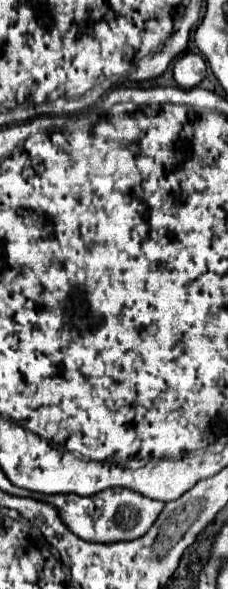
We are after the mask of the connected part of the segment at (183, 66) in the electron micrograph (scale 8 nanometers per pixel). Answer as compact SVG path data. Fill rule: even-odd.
M191 52L181 56L173 66L175 80L181 88L195 88L205 78L205 72L207 72L205 60L199 54L191 54Z

